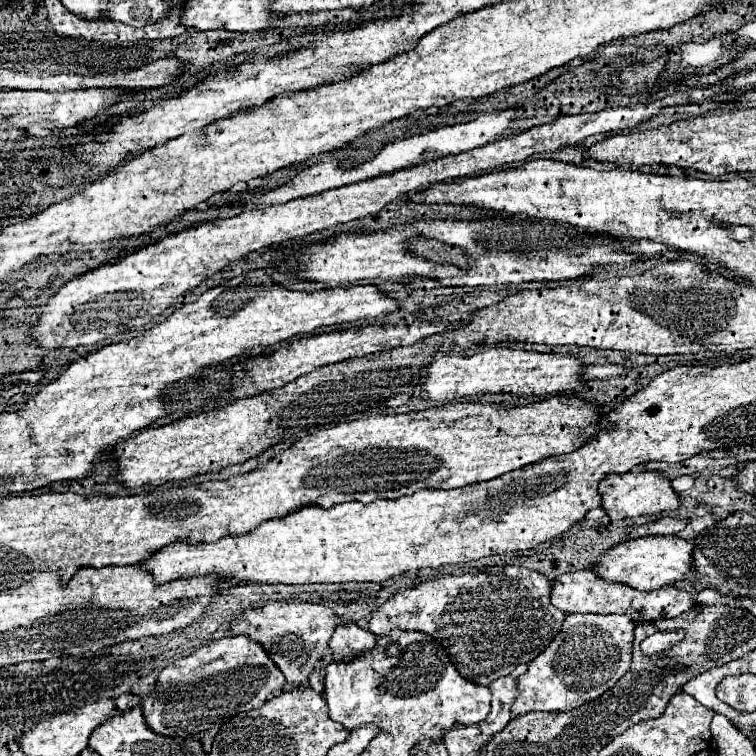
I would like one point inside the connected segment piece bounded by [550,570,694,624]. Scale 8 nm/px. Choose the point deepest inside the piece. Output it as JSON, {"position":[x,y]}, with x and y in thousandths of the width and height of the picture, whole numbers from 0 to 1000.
{"position":[771,782]}

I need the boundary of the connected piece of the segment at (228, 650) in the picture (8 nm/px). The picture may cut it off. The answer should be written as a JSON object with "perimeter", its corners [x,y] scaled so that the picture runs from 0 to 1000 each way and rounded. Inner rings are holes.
{"perimeter":[[[304,841],[291,844],[278,854],[270,854],[257,865],[220,881],[209,892],[206,907],[196,915],[196,921],[185,921],[185,931],[193,950],[193,960],[201,968],[212,974],[259,976],[262,981],[272,981],[280,979],[291,966],[291,958],[296,958],[310,944],[349,934],[360,923],[360,915],[368,913],[376,902],[378,899],[373,889],[362,881],[362,876],[357,876],[357,868],[339,849],[331,849],[331,844],[325,841]]]}

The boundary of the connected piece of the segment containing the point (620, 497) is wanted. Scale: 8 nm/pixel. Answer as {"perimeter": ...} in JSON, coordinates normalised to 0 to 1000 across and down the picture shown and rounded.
{"perimeter":[[[828,624],[828,627],[804,627],[794,638],[794,656],[796,656],[796,672],[810,688],[823,685],[839,685],[852,680],[873,680],[897,675],[897,653],[889,648],[886,635],[878,630],[870,630],[865,624]]]}

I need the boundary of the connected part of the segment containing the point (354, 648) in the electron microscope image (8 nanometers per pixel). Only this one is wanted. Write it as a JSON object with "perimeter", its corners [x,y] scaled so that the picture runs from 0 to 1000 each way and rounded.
{"perimeter":[[[468,823],[444,828],[434,849],[434,854],[439,857],[439,868],[447,873],[468,870],[468,865],[479,865],[479,860],[495,857],[495,852],[497,852],[497,841]]]}

